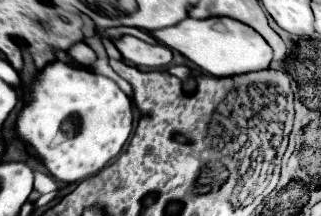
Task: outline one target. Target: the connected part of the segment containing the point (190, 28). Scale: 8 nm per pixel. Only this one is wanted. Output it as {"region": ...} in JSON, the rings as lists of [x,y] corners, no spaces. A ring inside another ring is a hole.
{"region":[[[187,17],[177,25],[171,25],[167,29],[157,29],[151,35],[163,45],[185,55],[205,73],[215,77],[231,77],[239,73],[261,71],[261,69],[267,69],[271,63],[271,47],[267,45],[267,41],[245,23],[229,17],[213,17],[213,19],[201,19],[201,21]]]}

